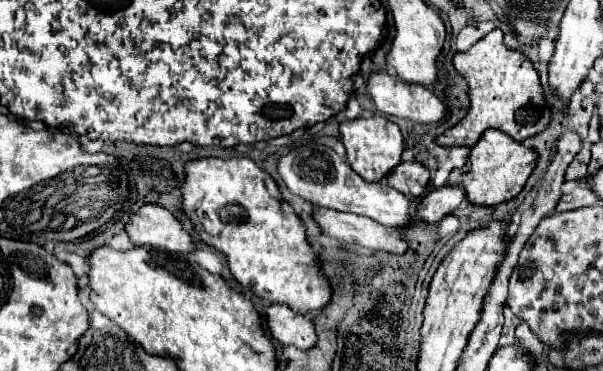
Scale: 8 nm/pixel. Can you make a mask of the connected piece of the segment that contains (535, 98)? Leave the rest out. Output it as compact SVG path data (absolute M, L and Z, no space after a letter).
M494 29L474 47L454 57L454 67L470 85L470 111L452 129L438 137L440 145L466 145L472 147L488 129L500 129L516 141L524 141L542 133L550 123L552 105L546 101L538 71L532 61L518 49L504 45L502 29Z

